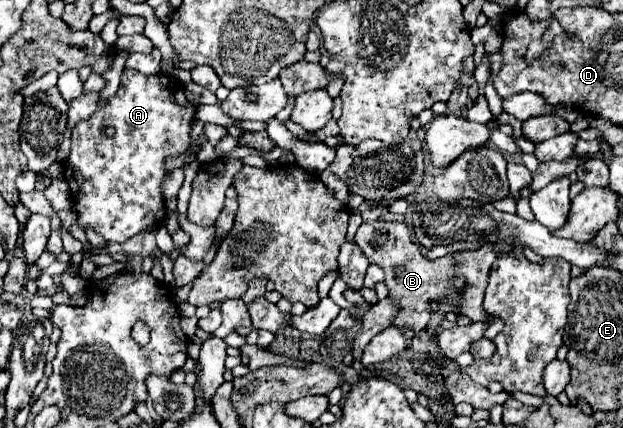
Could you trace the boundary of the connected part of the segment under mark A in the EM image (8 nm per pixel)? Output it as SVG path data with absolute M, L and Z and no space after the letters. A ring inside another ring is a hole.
M124 69L124 73L122 73L122 83L120 83L116 95L108 97L106 103L104 103L104 105L102 105L102 107L100 107L90 119L80 121L80 123L74 127L74 131L72 131L70 157L66 159L66 163L64 163L64 171L62 171L62 173L64 173L64 179L66 179L68 185L70 185L72 201L74 201L74 209L78 209L78 223L80 223L82 227L92 227L92 229L96 229L106 241L114 241L114 243L124 243L124 241L128 241L130 237L134 237L134 235L146 231L148 227L152 229L152 227L160 225L162 219L166 217L166 207L164 207L164 197L162 197L162 179L170 173L170 171L166 169L164 161L166 161L168 157L178 157L178 155L182 155L182 153L186 153L186 151L190 149L190 145L192 145L190 131L192 131L194 115L196 115L196 105L190 103L190 101L186 99L186 95L184 95L184 85L182 85L180 81L176 81L172 75L168 75L168 73L142 75L142 73L138 73L136 69ZM108 125L116 129L116 133L114 133L112 137L102 135L102 129L108 127Z

